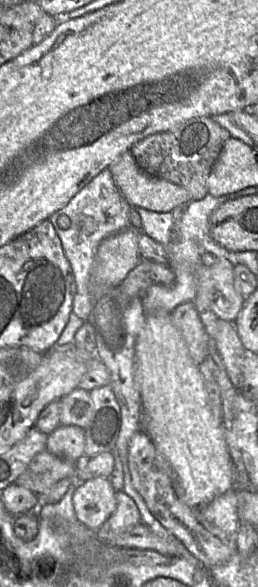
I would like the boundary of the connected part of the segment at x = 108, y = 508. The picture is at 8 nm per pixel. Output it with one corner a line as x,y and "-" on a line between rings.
98,476
78,483
72,501
78,520
97,529
116,509
116,490
109,477

